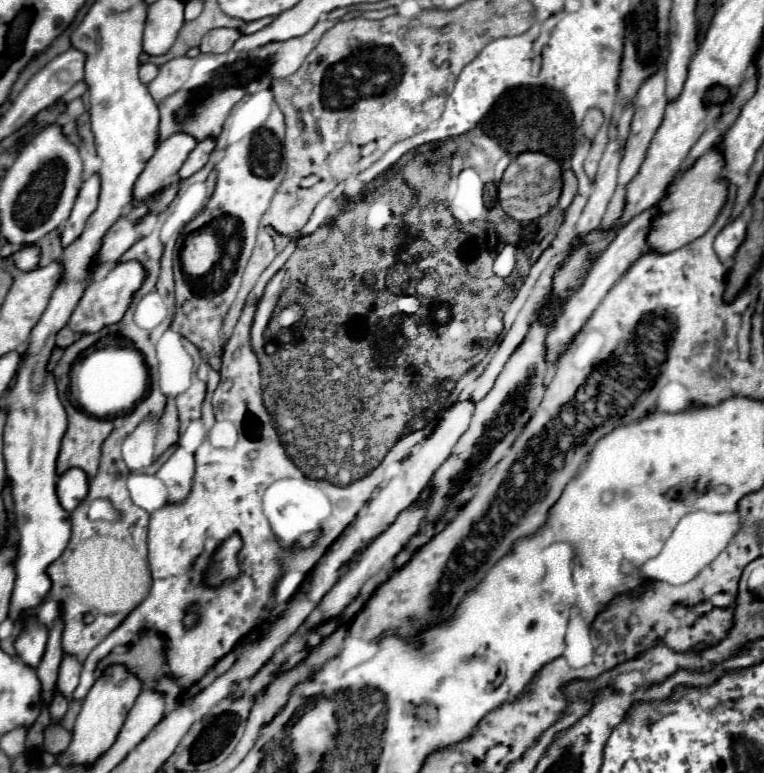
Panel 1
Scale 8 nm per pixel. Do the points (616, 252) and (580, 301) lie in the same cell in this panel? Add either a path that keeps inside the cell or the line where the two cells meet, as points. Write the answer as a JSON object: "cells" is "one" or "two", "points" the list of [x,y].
{"cells":"one","points":[[597,276]]}

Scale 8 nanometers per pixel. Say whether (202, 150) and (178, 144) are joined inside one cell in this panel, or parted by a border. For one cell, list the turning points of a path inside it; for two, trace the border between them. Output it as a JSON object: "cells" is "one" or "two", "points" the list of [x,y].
{"cells":"two","points":[[178,182],[177,175],[179,169],[187,160],[189,153],[191,153],[191,151],[193,151],[193,149],[198,144]]}

